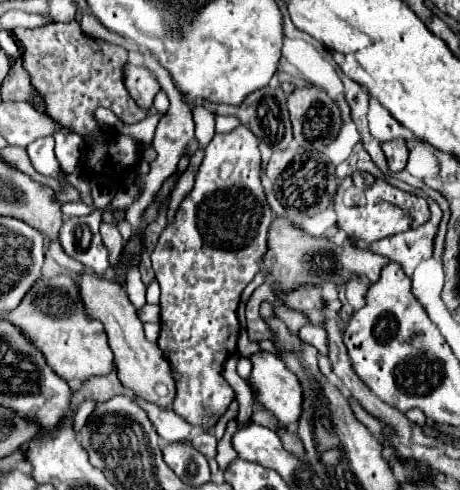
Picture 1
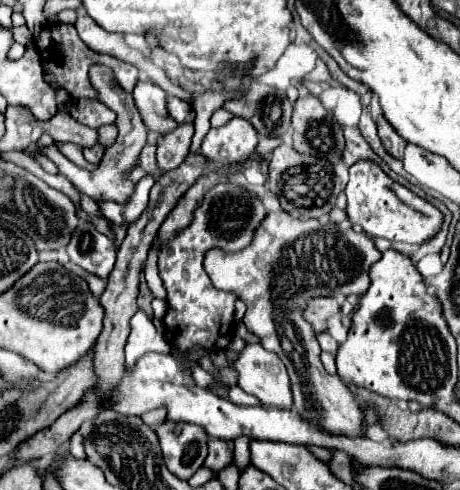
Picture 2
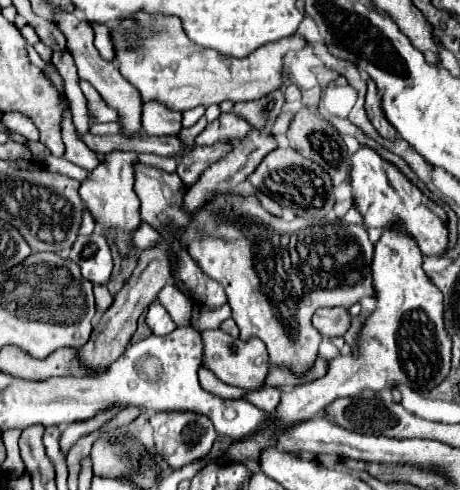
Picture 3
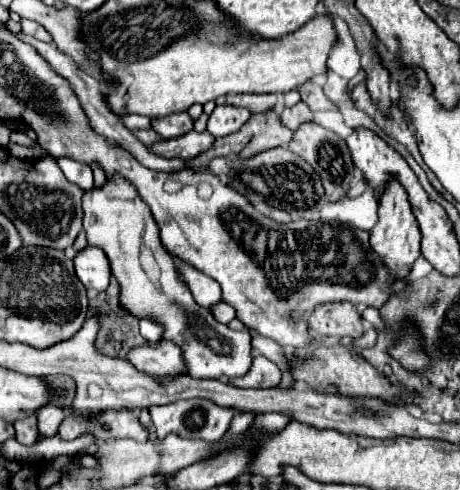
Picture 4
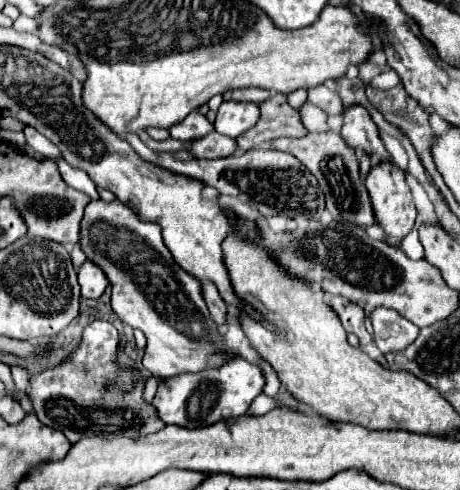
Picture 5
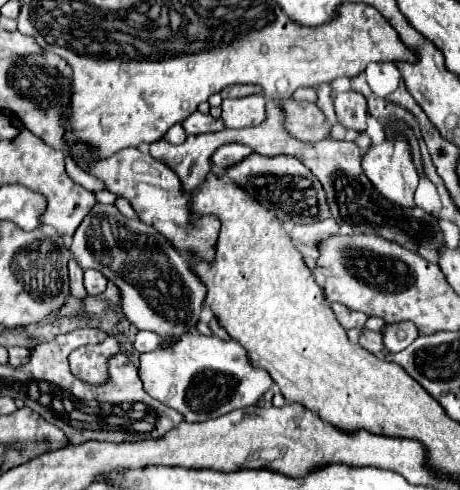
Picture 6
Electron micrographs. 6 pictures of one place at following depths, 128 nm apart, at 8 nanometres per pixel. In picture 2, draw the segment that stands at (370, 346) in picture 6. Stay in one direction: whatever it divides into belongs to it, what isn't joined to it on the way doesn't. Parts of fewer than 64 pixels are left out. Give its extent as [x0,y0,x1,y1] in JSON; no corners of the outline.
[304,298,340,332]

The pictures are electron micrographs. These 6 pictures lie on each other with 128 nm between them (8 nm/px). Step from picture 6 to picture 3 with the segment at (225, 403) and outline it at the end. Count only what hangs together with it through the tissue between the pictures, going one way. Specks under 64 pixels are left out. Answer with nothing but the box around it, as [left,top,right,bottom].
[150,412,218,468]

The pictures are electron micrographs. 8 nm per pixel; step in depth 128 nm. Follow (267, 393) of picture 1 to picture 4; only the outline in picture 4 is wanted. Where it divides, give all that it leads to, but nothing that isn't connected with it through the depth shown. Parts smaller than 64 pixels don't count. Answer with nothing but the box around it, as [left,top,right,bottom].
[82,176,252,380]

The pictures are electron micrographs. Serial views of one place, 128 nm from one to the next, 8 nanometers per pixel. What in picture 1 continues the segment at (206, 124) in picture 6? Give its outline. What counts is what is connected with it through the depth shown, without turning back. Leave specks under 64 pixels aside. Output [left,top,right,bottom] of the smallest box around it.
[126,64,160,110]

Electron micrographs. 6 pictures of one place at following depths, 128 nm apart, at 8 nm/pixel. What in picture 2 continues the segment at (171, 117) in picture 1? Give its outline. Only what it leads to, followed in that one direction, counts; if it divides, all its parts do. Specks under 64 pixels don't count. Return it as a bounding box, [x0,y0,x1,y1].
[158,124,194,172]

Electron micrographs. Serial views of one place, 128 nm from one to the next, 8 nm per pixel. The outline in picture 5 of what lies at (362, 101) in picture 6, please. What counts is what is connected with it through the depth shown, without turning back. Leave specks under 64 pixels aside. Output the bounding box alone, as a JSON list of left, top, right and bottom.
[342,104,390,162]

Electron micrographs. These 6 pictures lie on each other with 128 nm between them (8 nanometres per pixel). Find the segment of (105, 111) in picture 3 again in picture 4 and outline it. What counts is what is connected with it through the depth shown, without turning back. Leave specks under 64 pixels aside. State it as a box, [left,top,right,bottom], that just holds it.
[118,115,151,130]

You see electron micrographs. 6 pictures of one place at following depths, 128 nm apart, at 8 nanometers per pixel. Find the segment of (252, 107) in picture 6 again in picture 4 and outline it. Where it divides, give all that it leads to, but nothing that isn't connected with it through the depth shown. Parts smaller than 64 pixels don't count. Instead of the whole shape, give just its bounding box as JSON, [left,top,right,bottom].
[208,104,252,138]

